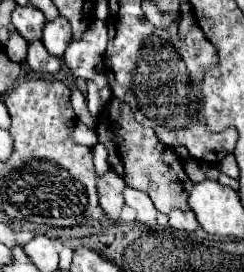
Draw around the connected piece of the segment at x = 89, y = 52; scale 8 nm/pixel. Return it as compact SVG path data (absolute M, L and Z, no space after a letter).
M95 19L81 39L73 39L69 43L63 55L67 57L67 65L73 71L73 75L81 79L93 79L95 77L93 67L103 61L105 45L107 45L107 25Z

